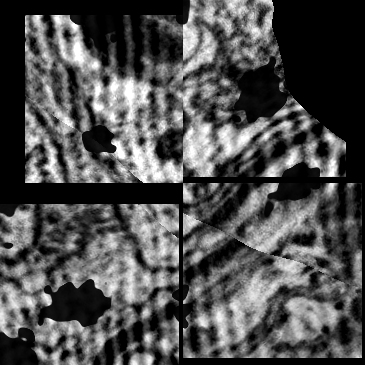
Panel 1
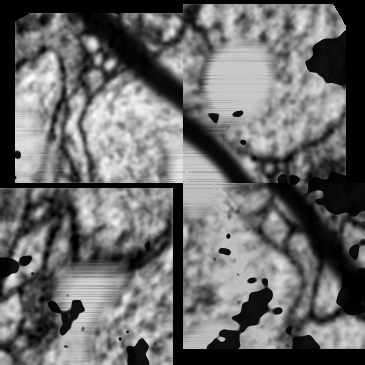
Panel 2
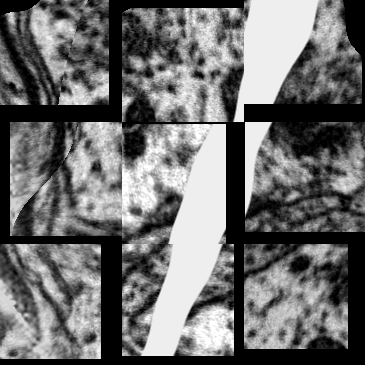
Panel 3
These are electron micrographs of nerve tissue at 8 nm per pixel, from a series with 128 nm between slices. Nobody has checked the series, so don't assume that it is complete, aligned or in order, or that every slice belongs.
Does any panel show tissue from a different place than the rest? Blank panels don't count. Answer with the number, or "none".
2

